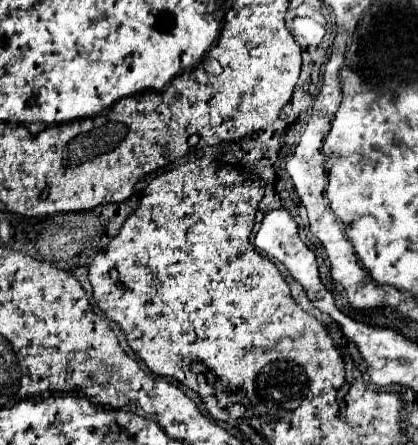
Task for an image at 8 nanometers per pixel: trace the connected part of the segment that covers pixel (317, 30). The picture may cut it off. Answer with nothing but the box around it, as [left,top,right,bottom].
[291,18,326,46]

